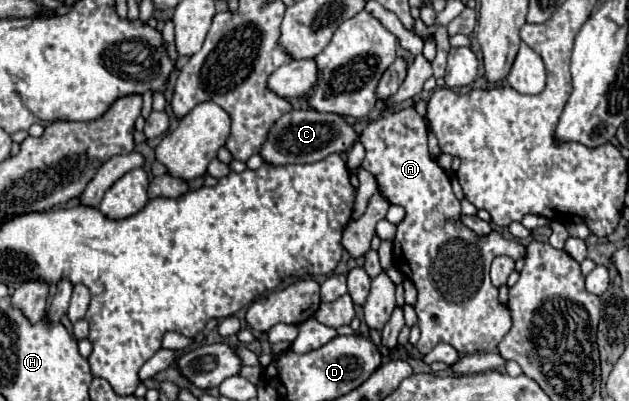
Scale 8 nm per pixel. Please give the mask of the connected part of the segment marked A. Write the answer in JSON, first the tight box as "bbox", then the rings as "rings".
{"bbox":[360,107,526,355],"rings":[[[414,107],[384,113],[384,117],[378,121],[368,123],[368,127],[360,133],[360,143],[366,149],[362,167],[376,177],[382,197],[386,197],[392,205],[404,207],[406,211],[406,217],[398,223],[394,237],[394,265],[398,265],[398,269],[418,289],[418,303],[414,307],[420,327],[420,341],[416,345],[418,351],[426,355],[438,343],[450,343],[460,355],[470,355],[474,351],[496,351],[502,337],[510,331],[510,311],[498,303],[498,289],[490,283],[490,263],[498,255],[512,255],[512,259],[518,261],[526,253],[524,245],[518,241],[508,241],[496,231],[486,237],[478,237],[460,221],[460,201],[454,197],[451,178],[434,159],[430,159],[426,125]]]}

